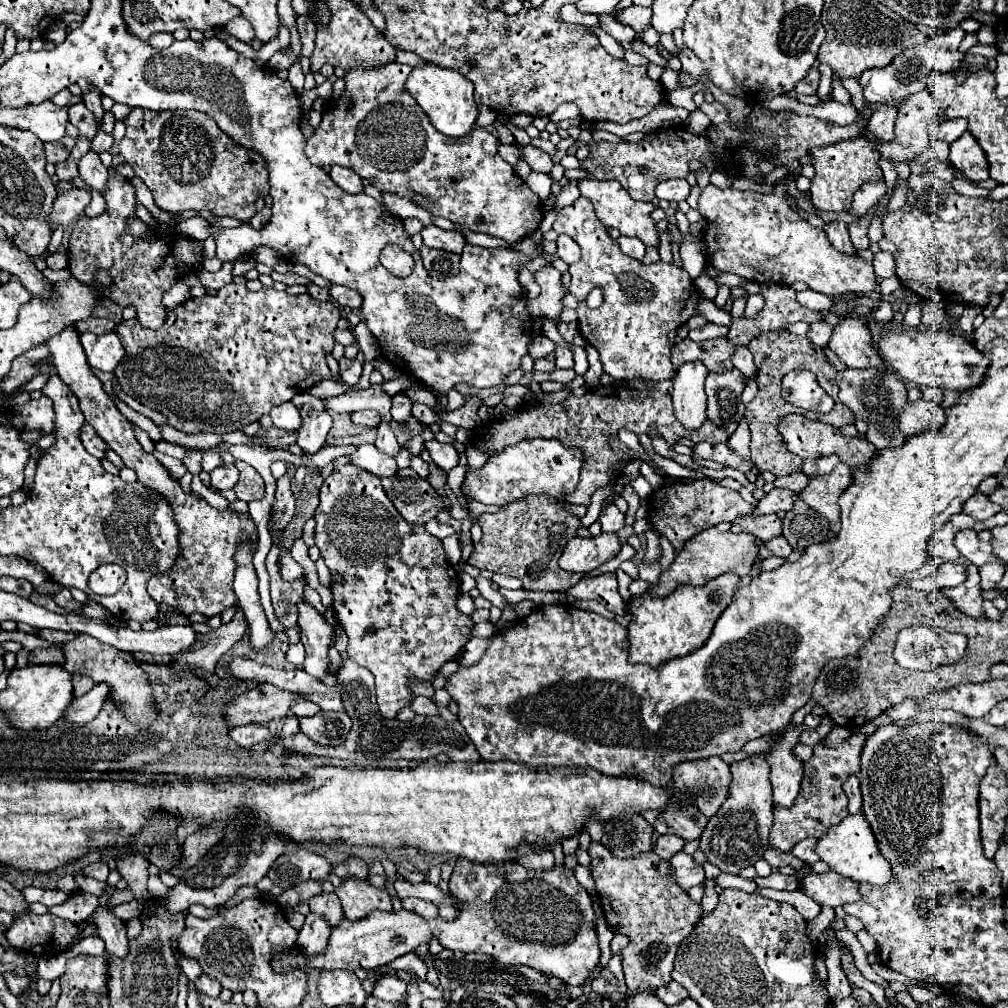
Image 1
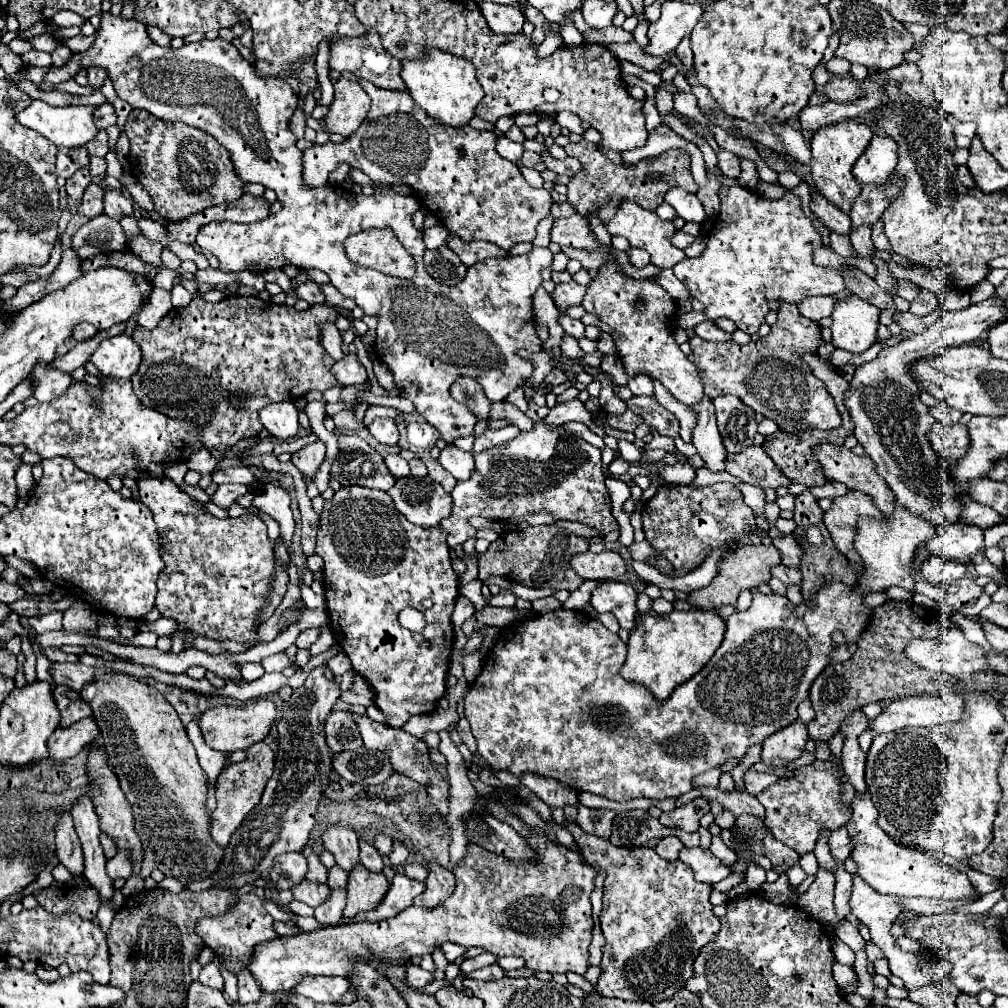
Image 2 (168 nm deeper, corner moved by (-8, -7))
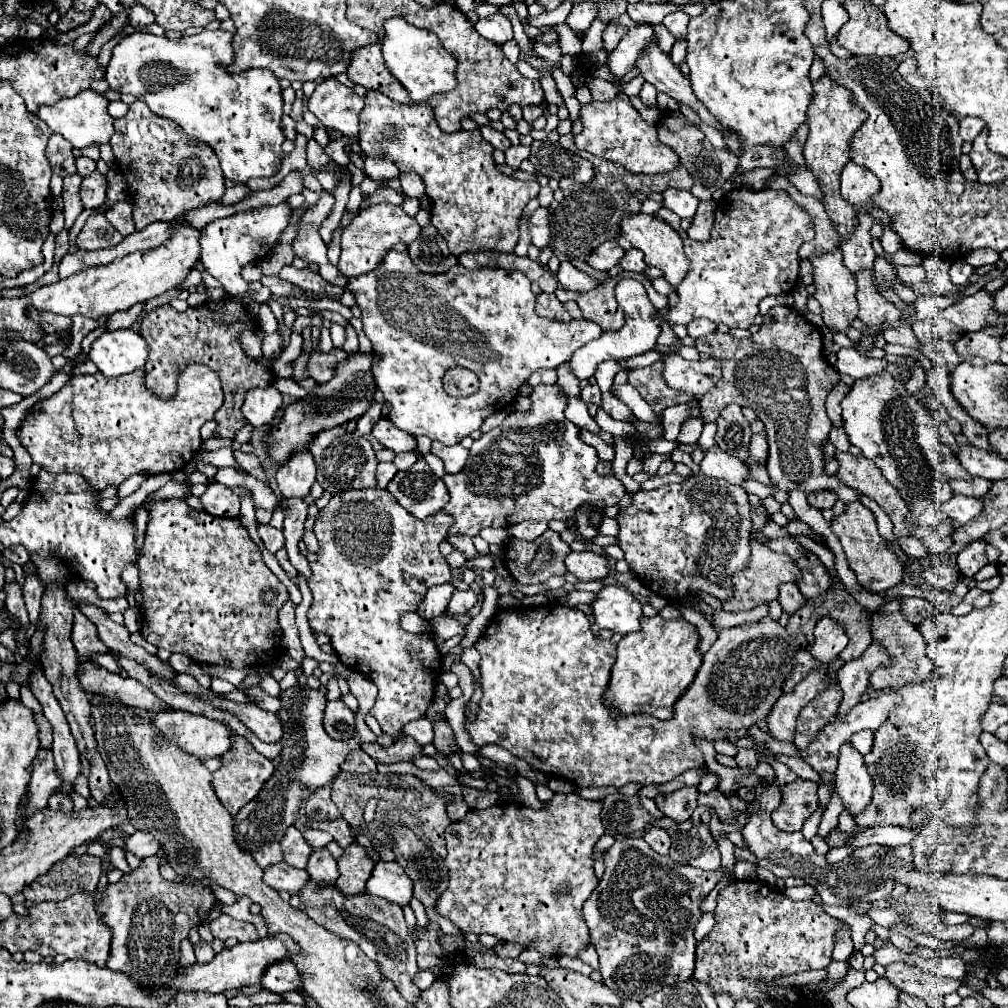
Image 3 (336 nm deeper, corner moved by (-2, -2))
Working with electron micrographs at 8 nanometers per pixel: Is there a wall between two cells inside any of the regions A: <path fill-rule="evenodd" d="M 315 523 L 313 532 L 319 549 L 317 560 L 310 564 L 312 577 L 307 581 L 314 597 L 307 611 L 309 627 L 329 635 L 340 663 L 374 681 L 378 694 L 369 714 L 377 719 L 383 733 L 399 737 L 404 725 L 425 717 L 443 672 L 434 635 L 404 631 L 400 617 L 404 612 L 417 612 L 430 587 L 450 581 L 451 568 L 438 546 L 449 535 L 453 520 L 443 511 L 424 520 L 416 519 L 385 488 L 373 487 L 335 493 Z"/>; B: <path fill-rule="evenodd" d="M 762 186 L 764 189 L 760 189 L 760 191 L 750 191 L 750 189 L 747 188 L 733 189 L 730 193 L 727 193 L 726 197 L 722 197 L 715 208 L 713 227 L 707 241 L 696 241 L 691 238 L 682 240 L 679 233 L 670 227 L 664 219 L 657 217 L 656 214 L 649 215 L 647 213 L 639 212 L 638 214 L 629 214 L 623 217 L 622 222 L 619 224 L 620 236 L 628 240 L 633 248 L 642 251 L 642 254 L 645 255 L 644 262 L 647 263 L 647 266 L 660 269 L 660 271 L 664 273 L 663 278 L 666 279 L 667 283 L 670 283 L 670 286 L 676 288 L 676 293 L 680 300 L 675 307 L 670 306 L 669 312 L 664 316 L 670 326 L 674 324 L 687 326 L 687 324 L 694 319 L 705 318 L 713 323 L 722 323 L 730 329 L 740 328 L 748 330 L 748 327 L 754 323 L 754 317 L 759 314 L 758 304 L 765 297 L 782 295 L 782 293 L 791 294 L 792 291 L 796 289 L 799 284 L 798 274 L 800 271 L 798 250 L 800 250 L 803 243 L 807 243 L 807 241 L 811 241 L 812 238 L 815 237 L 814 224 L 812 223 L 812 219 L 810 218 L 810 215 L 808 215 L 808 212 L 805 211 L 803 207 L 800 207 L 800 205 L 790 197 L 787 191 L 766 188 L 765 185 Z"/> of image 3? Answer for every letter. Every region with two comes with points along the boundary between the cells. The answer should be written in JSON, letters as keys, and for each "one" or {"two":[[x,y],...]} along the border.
{"A":"one","B":{"two":[[683,240],[682,247],[688,259],[688,268],[676,287]]}}

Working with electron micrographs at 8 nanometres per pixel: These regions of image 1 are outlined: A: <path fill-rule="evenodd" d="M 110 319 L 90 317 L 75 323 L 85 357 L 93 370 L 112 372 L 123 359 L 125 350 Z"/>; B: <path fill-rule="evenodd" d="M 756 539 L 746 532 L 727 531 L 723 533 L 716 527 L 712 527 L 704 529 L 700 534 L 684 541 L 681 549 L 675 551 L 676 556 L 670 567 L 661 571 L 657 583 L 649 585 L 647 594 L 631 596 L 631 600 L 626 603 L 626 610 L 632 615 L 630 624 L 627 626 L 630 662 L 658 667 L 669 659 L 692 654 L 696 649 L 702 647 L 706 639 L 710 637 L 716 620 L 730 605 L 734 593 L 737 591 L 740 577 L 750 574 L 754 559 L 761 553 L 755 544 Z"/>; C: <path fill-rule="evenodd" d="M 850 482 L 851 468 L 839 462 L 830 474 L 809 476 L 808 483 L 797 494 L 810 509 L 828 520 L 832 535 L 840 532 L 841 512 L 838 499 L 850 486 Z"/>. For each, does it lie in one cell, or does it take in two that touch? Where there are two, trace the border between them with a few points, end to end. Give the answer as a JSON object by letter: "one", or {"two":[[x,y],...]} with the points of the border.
{"A":{"two":[[114,332],[96,334],[91,331],[84,331],[79,334]]},"B":{"two":[[740,576],[731,571],[722,572],[705,584],[681,583],[664,596],[647,594]]},"C":"one"}

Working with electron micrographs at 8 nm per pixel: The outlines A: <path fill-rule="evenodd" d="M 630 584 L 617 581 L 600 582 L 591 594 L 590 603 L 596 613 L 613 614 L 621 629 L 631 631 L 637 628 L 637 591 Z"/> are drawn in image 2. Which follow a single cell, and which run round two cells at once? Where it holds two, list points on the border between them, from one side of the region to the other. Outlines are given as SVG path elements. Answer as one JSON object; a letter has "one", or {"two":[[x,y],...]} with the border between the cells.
{"A":"one"}

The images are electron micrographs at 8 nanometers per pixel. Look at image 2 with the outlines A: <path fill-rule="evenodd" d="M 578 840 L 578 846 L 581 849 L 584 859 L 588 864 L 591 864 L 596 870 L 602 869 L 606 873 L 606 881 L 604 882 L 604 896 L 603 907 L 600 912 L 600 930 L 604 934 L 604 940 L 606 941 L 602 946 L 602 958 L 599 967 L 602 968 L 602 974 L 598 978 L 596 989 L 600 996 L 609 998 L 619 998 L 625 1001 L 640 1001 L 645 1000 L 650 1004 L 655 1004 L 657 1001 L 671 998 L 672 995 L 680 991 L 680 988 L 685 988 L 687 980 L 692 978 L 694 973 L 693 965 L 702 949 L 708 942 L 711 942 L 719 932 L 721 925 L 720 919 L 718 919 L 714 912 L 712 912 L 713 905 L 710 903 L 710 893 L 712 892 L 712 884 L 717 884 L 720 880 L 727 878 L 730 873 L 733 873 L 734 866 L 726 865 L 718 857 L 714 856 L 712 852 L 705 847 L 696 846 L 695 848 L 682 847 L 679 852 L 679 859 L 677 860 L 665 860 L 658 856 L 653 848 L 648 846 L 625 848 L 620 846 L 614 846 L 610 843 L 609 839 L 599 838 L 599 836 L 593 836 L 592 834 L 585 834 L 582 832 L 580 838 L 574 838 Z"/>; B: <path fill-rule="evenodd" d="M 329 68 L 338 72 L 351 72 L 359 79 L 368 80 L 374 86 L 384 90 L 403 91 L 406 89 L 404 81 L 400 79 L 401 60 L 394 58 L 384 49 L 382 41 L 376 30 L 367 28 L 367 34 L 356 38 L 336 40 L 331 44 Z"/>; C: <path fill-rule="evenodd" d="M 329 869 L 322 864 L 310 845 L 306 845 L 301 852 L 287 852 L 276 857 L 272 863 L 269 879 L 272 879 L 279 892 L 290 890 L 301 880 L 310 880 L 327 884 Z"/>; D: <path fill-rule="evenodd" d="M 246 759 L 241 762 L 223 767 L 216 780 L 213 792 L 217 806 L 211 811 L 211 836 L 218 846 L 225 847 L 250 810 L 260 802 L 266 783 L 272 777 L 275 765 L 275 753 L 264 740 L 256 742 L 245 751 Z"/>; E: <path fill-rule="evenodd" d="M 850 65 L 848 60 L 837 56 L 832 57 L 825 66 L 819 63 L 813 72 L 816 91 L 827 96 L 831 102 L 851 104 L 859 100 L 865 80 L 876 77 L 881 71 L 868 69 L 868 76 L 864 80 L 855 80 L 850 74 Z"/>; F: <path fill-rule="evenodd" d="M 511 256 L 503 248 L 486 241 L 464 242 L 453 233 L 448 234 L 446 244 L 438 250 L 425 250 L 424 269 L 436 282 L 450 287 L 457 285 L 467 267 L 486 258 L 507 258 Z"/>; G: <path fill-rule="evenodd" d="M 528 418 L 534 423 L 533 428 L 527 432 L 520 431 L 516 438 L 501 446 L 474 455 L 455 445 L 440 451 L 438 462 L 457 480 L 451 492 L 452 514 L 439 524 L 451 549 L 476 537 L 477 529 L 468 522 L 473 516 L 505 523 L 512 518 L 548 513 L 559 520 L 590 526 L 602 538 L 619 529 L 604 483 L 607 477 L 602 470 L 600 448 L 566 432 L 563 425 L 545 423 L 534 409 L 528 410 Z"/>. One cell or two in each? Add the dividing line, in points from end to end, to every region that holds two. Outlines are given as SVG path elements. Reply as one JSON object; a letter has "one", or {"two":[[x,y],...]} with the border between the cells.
{"A":{"two":[[678,859],[683,861],[692,870],[696,879],[708,882],[711,885]]},"B":"one","C":{"two":[[301,852],[307,864],[304,874],[305,878]]},"D":"one","E":{"two":[[825,66],[830,72],[840,77],[849,73]]},"F":{"two":[[445,245],[457,255],[467,266]]},"G":{"two":[[474,455],[474,467],[469,478],[457,481]]}}

